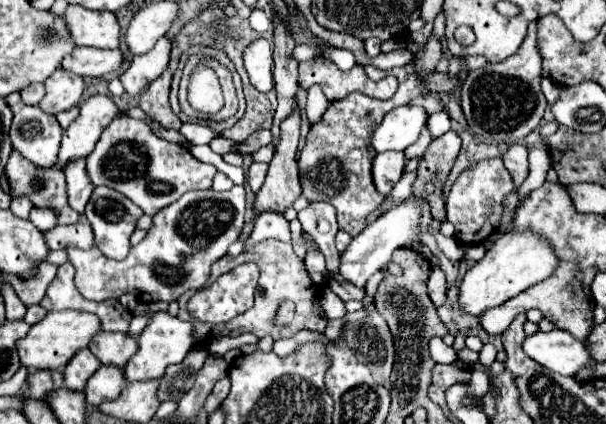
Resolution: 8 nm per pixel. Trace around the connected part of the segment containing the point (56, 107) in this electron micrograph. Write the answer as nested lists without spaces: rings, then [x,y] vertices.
[[[57,69],[47,81],[45,81],[45,97],[39,103],[39,107],[47,113],[59,113],[65,109],[71,109],[79,103],[83,95],[83,77],[77,73],[71,73],[67,69]]]

